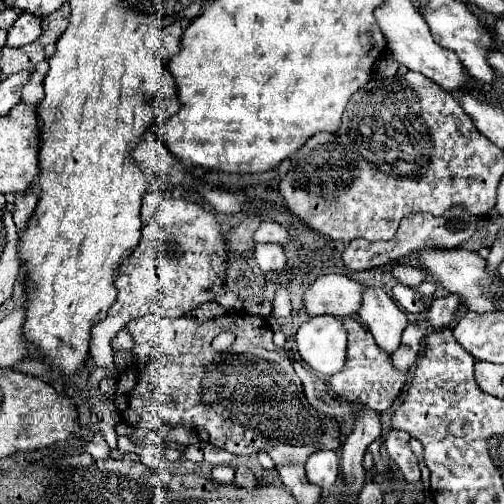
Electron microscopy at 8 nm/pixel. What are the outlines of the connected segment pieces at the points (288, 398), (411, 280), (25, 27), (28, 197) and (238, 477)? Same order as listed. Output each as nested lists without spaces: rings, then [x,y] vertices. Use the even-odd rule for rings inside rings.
[[[223,315],[201,325],[191,323],[187,317],[169,319],[169,317],[149,317],[147,323],[135,319],[127,325],[129,333],[135,339],[135,363],[123,371],[117,381],[117,409],[125,423],[131,423],[139,429],[159,429],[163,421],[169,421],[173,427],[203,427],[207,429],[211,443],[235,455],[253,455],[257,451],[269,453],[277,465],[299,461],[305,463],[307,457],[315,451],[337,449],[341,445],[341,425],[313,409],[303,393],[303,383],[293,373],[293,365],[273,343],[273,331],[265,319],[253,315]],[[221,331],[233,331],[237,335],[231,345],[231,353],[217,353],[211,347],[211,341]]]
[[[399,265],[393,269],[393,275],[407,287],[417,287],[427,279],[427,273],[421,267],[411,267],[411,265]]]
[[[21,13],[19,19],[13,23],[13,27],[7,33],[7,45],[9,47],[23,47],[27,43],[33,43],[43,33],[41,29],[41,17],[33,13]]]
[[[29,189],[29,191],[23,193],[23,195],[17,195],[13,217],[15,217],[15,225],[17,225],[17,231],[19,231],[19,233],[23,233],[23,231],[27,229],[29,219],[31,219],[31,215],[33,215],[35,207],[37,207],[37,197],[33,195],[33,189]]]
[[[235,467],[235,485],[243,487],[243,489],[255,489],[257,487],[257,479],[253,475],[253,471],[249,467]]]

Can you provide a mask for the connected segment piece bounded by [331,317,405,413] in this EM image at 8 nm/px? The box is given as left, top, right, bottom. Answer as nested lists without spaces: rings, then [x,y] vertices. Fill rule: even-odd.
[[[353,317],[343,319],[343,325],[347,329],[347,363],[339,375],[331,377],[333,393],[339,399],[345,399],[349,403],[357,401],[365,407],[371,407],[371,409],[383,413],[399,397],[401,387],[405,383],[405,373],[399,375],[399,371],[395,371],[391,367],[391,355],[387,355],[385,351],[379,351],[379,347],[375,347],[375,341],[371,339],[371,333],[367,331],[367,327],[357,323]]]

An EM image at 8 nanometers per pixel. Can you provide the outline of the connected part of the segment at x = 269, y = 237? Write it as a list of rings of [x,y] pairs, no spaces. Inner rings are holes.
[[[263,221],[259,225],[259,229],[255,231],[255,241],[257,243],[277,243],[277,245],[285,247],[285,245],[289,245],[291,235],[283,225],[273,223],[273,221]]]

